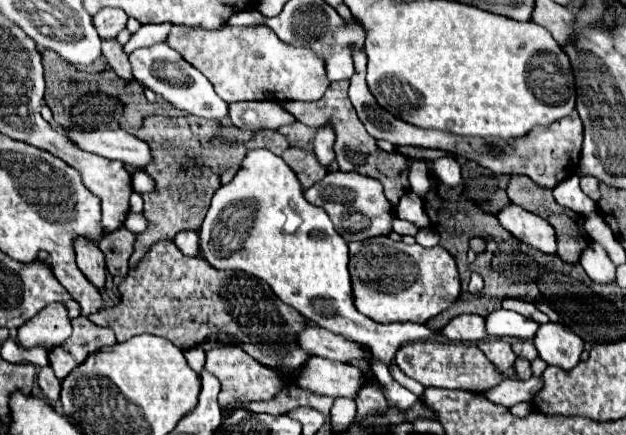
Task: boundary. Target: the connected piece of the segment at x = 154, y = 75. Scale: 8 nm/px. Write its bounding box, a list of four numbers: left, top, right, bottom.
[129,43,229,121]

